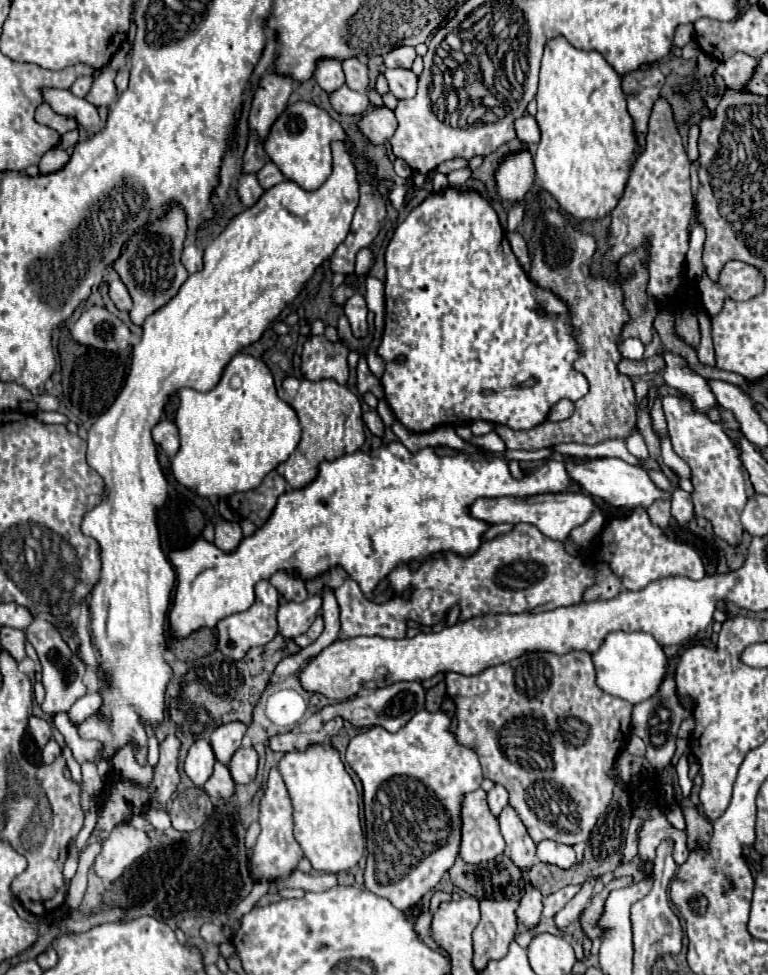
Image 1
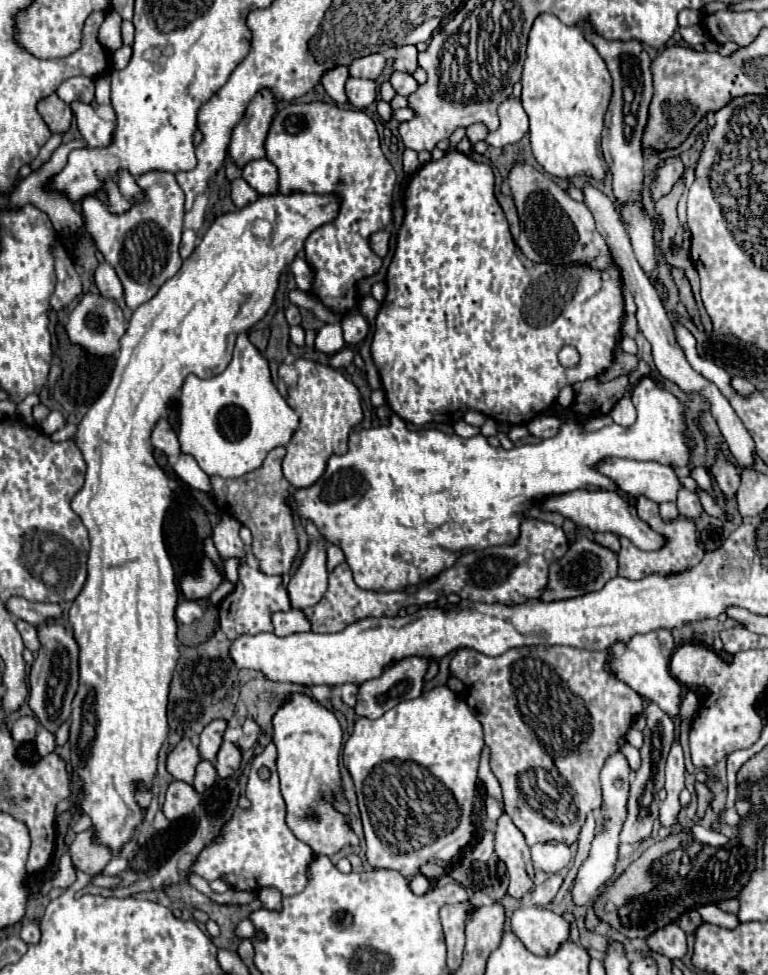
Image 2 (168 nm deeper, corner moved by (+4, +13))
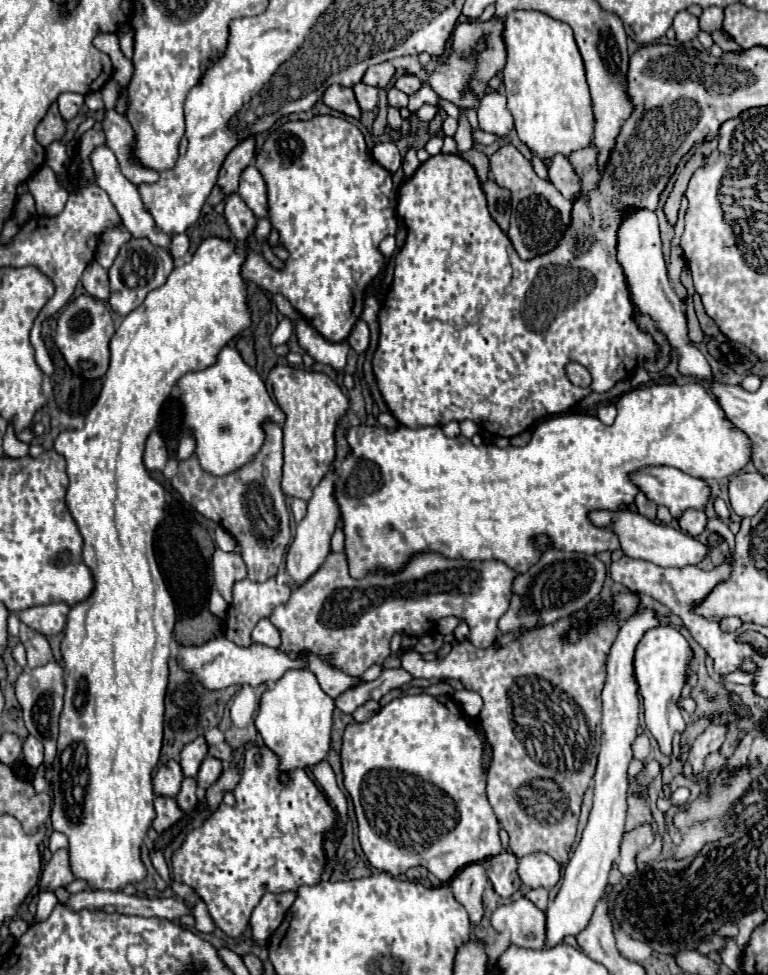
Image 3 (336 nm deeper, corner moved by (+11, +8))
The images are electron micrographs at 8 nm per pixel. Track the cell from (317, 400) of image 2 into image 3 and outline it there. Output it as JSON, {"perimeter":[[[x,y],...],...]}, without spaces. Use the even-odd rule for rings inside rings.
{"perimeter":[[[274,366],[268,374],[268,382],[272,382],[274,396],[282,412],[286,414],[284,422],[284,476],[282,476],[282,490],[292,496],[292,498],[302,498],[310,500],[314,486],[324,478],[324,474],[330,470],[334,458],[336,458],[336,424],[340,418],[346,414],[350,402],[342,394],[336,382],[332,382],[326,374],[322,372],[310,372],[302,368],[292,368],[292,366]]]}

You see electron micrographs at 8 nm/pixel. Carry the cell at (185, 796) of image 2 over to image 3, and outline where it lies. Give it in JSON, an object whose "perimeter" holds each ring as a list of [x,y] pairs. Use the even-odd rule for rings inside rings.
{"perimeter":[[[156,796],[154,798],[154,810],[156,810],[156,818],[152,822],[152,828],[160,834],[164,830],[168,830],[172,824],[176,824],[182,816],[182,810],[178,808],[174,798],[164,798],[164,796]]]}

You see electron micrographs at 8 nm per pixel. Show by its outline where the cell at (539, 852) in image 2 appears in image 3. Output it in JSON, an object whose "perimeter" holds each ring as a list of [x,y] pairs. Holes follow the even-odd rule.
{"perimeter":[[[534,852],[518,860],[518,876],[528,888],[552,888],[560,880],[560,864],[544,852]]]}

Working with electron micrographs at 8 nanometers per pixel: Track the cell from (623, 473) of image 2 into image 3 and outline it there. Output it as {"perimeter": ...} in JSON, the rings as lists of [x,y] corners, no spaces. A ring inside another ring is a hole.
{"perimeter":[[[672,466],[644,468],[634,474],[634,482],[650,500],[666,506],[676,520],[688,508],[704,510],[712,498],[708,482]]]}

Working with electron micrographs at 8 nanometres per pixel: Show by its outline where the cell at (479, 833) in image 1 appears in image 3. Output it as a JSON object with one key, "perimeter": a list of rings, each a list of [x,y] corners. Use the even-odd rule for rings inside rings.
{"perimeter":[[[480,862],[462,868],[450,882],[452,894],[466,908],[466,912],[470,916],[470,928],[476,928],[484,916],[482,892],[484,892],[486,882],[488,882],[488,878],[486,878],[484,866]]]}

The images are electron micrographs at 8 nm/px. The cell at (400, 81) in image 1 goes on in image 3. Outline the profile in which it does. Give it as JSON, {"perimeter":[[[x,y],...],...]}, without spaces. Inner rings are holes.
{"perimeter":[[[390,88],[388,92],[388,104],[394,108],[404,108],[408,104],[408,96],[404,92],[400,92],[398,88]]]}

